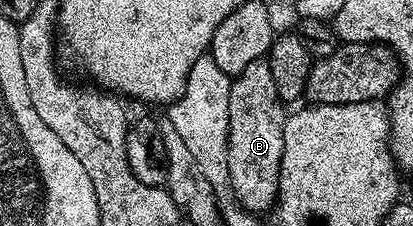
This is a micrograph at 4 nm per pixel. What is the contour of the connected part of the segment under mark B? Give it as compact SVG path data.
M264 57L254 59L246 71L232 77L228 104L228 183L231 196L246 210L271 210L279 198L286 130L284 109L285 102L280 100L278 87L274 87L274 75L270 75L270 67Z

